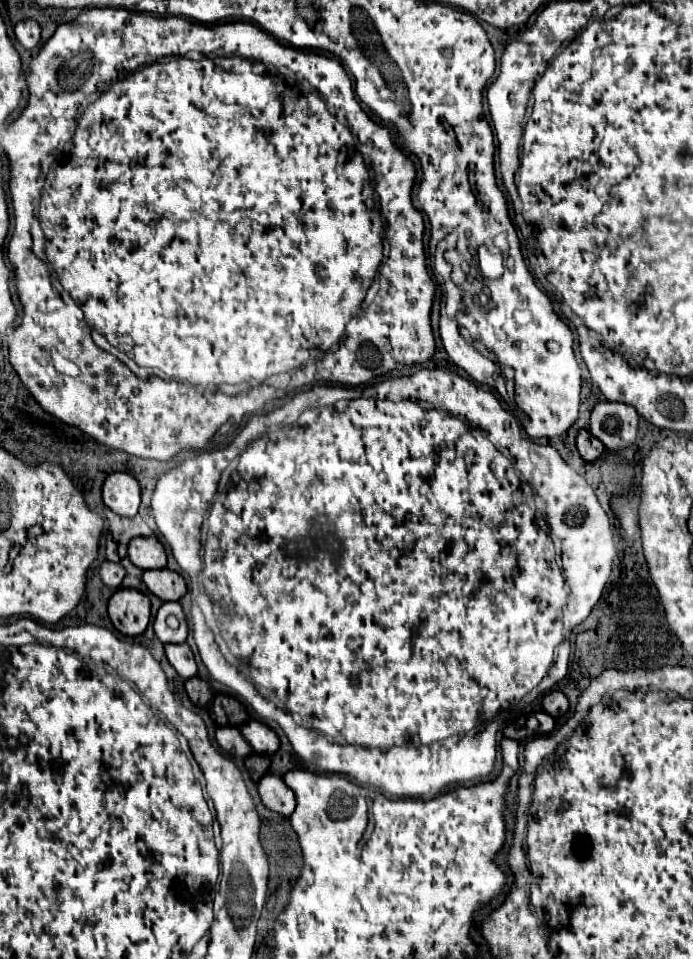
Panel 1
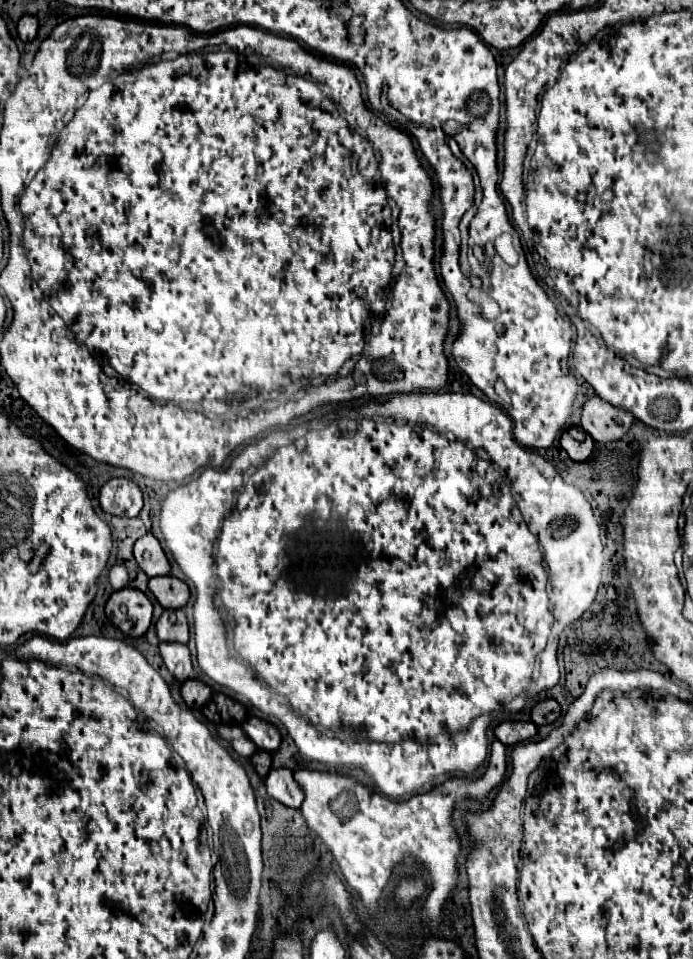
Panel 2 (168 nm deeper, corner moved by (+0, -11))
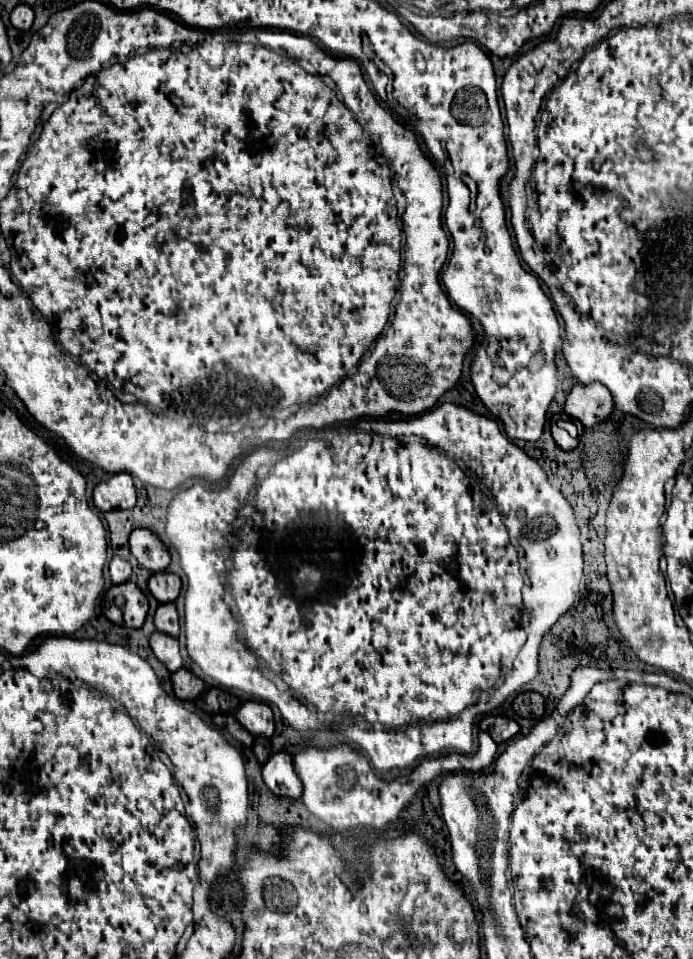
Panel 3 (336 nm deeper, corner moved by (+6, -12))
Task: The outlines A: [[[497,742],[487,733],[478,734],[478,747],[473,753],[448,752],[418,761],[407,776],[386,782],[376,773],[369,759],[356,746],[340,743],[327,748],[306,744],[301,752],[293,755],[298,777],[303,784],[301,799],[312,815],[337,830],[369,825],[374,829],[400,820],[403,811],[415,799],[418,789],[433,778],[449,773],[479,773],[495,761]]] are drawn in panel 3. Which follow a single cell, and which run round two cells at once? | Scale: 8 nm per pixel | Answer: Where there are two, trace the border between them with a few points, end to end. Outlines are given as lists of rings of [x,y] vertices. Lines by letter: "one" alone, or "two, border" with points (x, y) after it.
A: one

